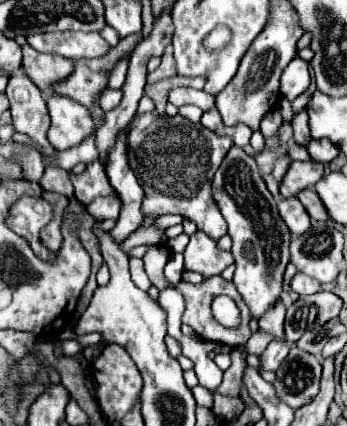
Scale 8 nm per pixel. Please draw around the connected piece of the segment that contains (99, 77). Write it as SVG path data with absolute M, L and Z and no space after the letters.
M134 33L134 37L120 39L120 43L112 47L110 53L106 53L104 57L74 61L74 73L66 81L58 83L56 93L72 97L92 111L94 103L98 103L100 93L106 89L110 69L114 69L118 61L128 59L130 51L140 43L140 39L142 33Z

